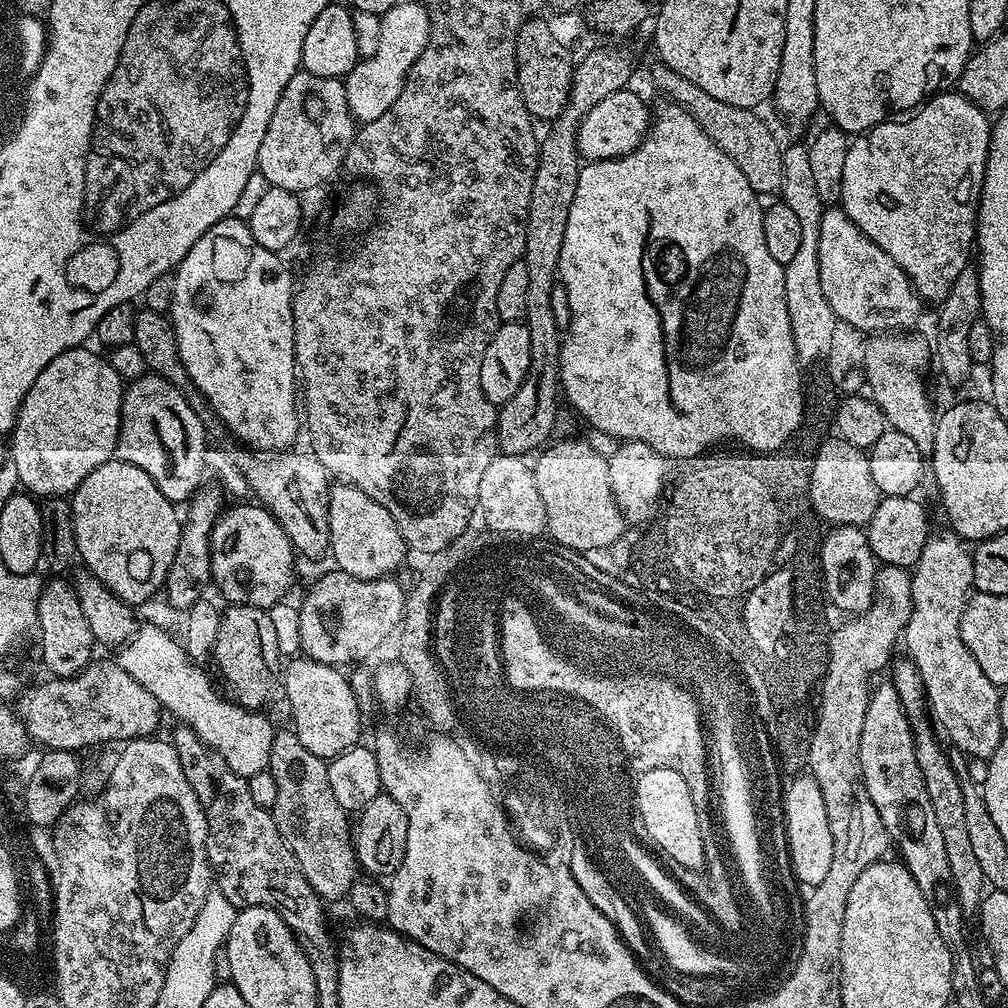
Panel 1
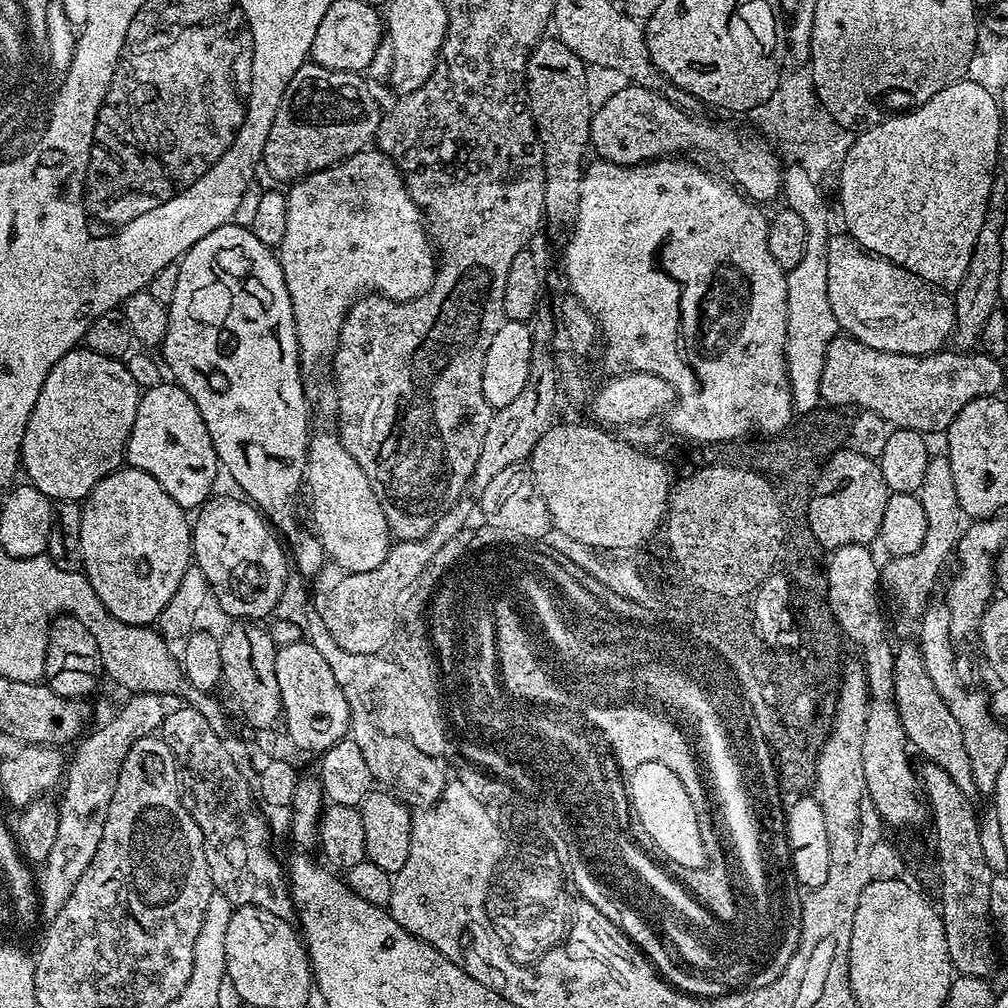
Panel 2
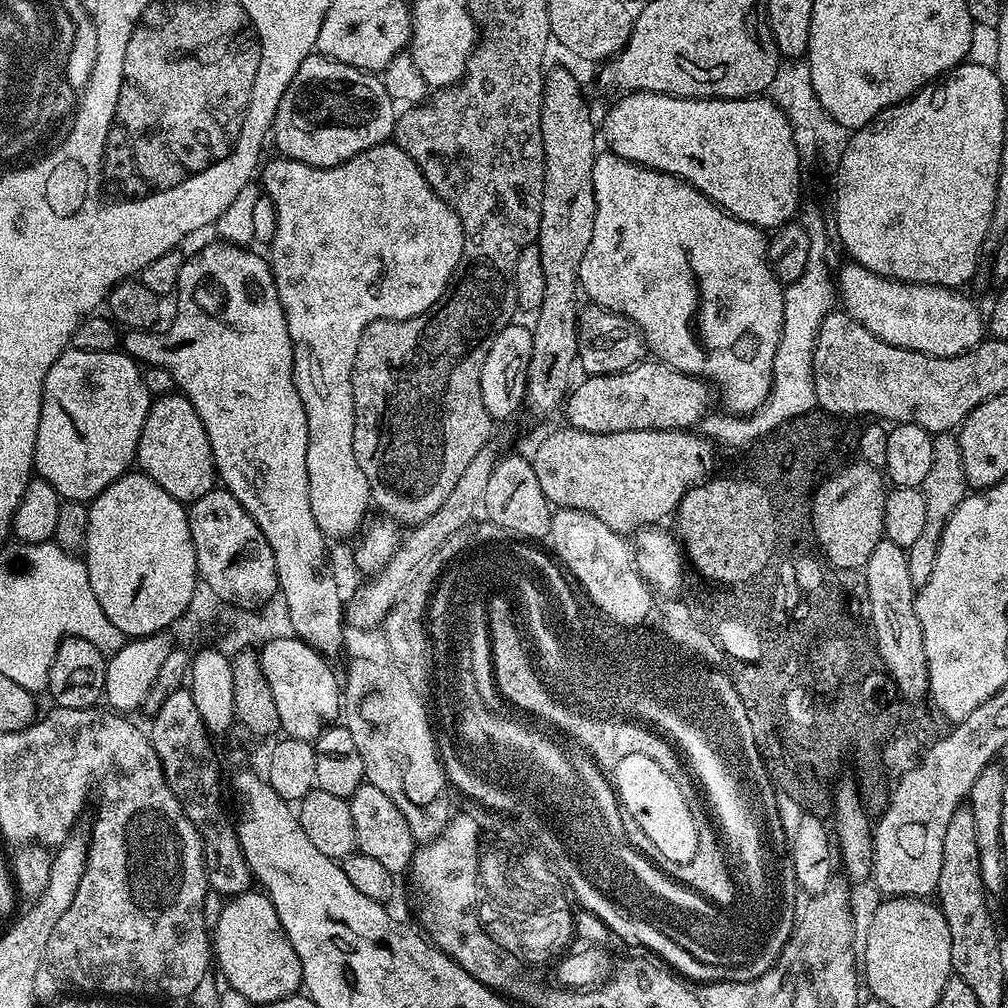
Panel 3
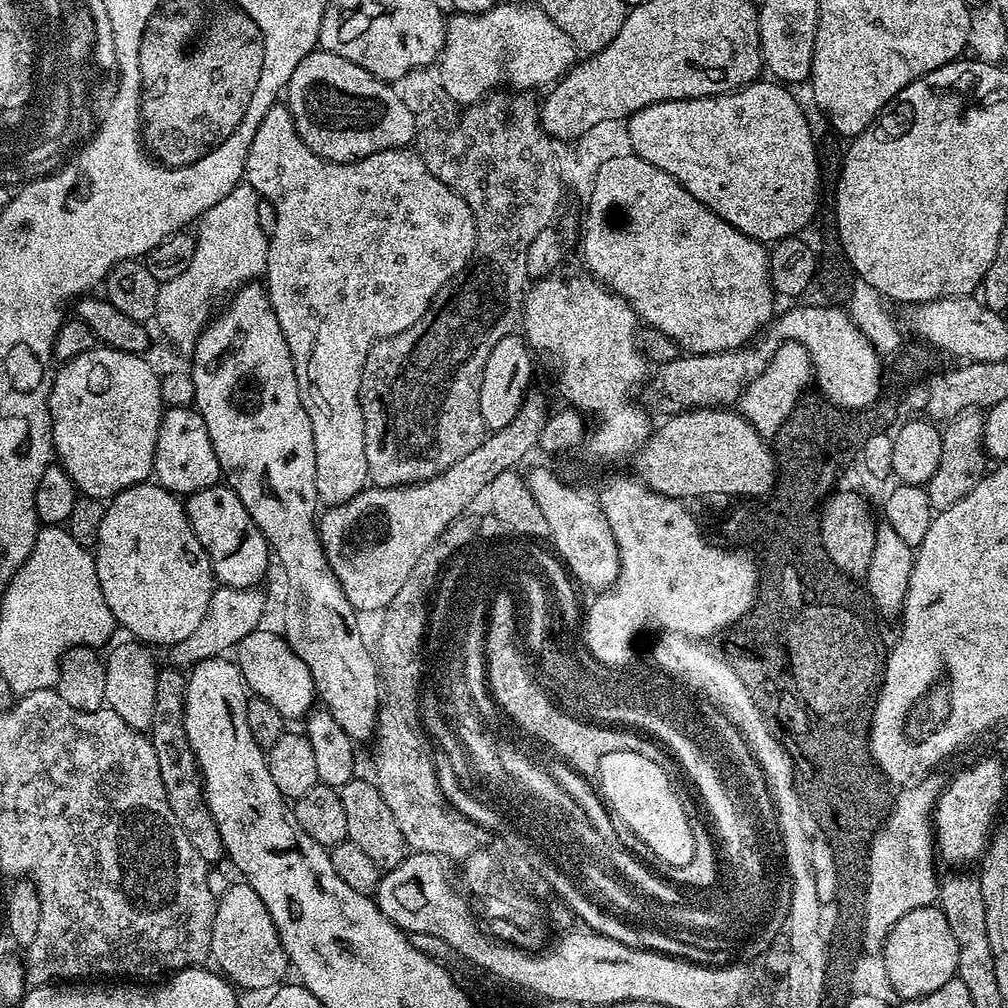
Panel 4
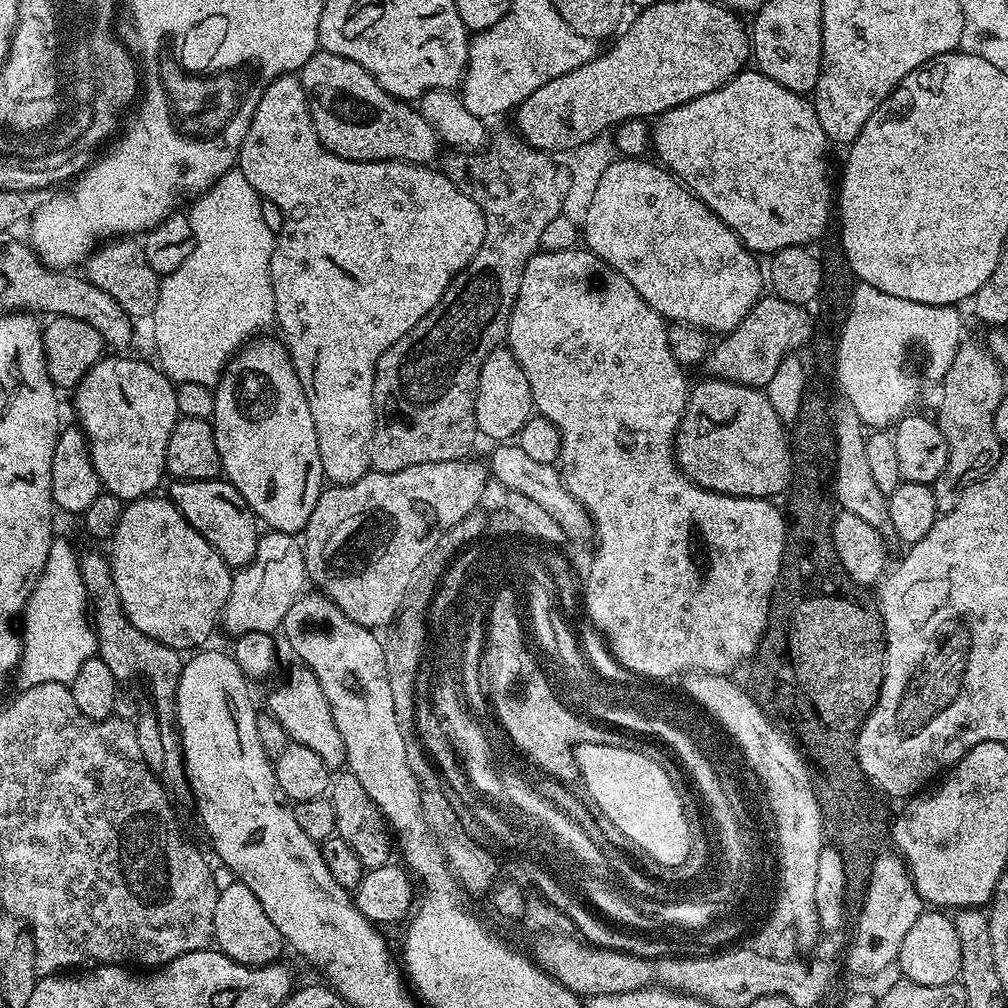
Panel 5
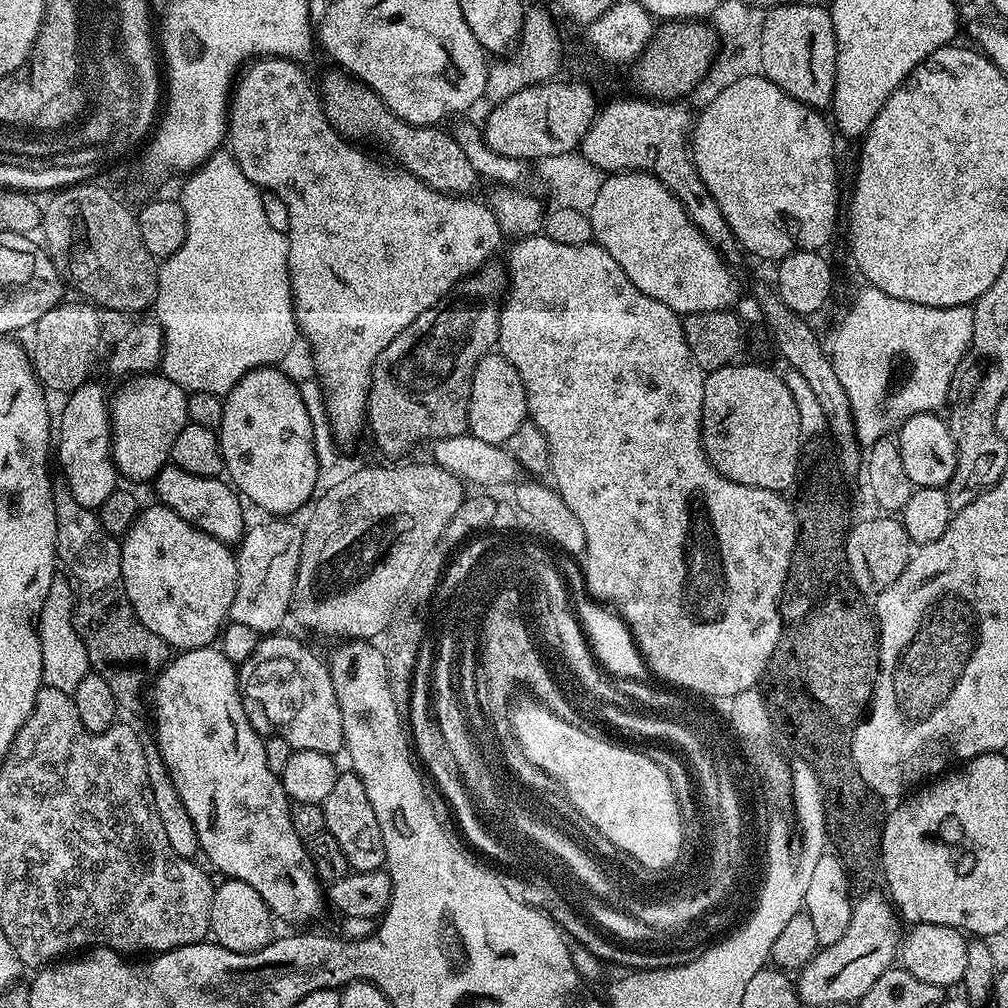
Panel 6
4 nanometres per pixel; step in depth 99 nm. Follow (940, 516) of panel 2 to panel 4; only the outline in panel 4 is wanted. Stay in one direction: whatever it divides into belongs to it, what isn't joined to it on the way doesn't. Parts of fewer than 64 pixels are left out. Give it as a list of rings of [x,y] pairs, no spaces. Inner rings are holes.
[[[969,410],[960,412],[943,425],[940,433],[942,458],[938,462],[938,470],[934,470],[926,485],[928,497],[936,512],[946,510],[954,506],[954,502],[966,498],[966,494],[970,494],[970,490],[978,486],[989,467],[990,460],[984,451],[984,417],[983,411]]]

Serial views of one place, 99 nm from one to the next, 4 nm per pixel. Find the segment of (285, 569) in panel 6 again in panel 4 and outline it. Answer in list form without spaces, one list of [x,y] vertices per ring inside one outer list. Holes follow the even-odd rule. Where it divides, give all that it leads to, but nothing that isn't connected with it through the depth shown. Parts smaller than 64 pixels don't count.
[[[217,587],[210,598],[210,606],[206,610],[206,618],[198,622],[194,634],[182,642],[171,645],[171,663],[181,670],[191,670],[204,660],[214,660],[231,653],[236,645],[246,638],[246,634],[257,631],[261,627],[260,619],[264,616],[264,596],[259,587],[226,588]]]

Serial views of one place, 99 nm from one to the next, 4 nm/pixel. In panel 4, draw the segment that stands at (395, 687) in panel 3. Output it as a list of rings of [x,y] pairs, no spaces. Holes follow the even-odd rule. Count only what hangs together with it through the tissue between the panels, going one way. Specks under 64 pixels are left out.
[[[385,707],[378,717],[380,753],[376,756],[374,783],[380,789],[382,798],[386,798],[386,806],[394,814],[412,852],[434,854],[448,862],[463,862],[474,850],[490,842],[491,831],[475,824],[470,817],[463,816],[454,805],[446,805],[440,780],[436,777],[436,768],[424,749],[425,737],[418,728],[416,733],[415,726],[403,716],[403,711],[389,707]]]

